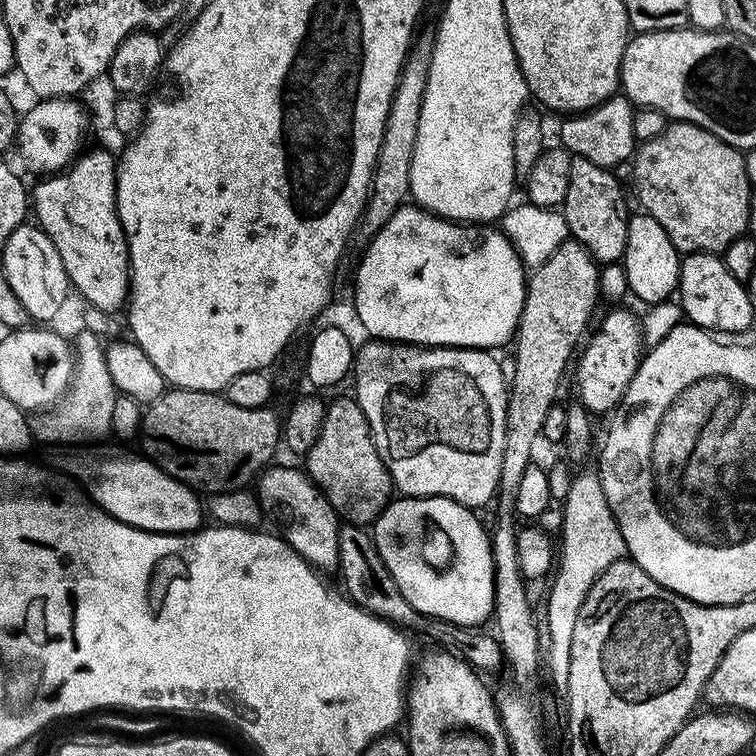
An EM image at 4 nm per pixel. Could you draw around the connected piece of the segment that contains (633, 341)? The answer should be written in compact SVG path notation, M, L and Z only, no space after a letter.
M616 306L612 313L605 318L600 324L600 329L587 337L588 345L584 348L584 353L580 356L580 361L575 361L576 366L576 392L580 395L579 403L583 405L589 413L608 412L611 413L619 404L621 398L626 394L626 390L630 386L630 382L634 378L634 374L638 370L642 359L642 337L640 335L640 320L632 312L620 308L624 306Z

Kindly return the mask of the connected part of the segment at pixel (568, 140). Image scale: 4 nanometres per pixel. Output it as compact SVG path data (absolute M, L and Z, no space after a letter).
M623 94L612 96L589 112L565 117L560 126L559 143L571 154L586 157L595 165L618 168L618 165L624 161L627 163L635 155L638 146L638 141L634 138L634 112L634 106L627 96Z

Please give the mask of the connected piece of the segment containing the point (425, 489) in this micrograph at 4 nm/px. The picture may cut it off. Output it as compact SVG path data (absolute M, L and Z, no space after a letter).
M368 340L354 356L354 376L356 372L355 399L359 400L361 410L366 414L366 422L372 431L378 454L392 476L397 493L405 497L445 496L454 502L462 503L473 510L480 510L483 504L491 505L497 495L499 471L502 468L505 444L505 418L508 402L508 382L499 362L493 353L477 348L437 348L435 346L401 345L392 342Z

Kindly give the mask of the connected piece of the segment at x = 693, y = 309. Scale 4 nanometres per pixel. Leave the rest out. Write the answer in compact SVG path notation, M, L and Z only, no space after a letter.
M690 252L681 259L678 303L691 323L713 334L744 332L752 324L754 305L745 281L734 278L723 259L711 252Z

